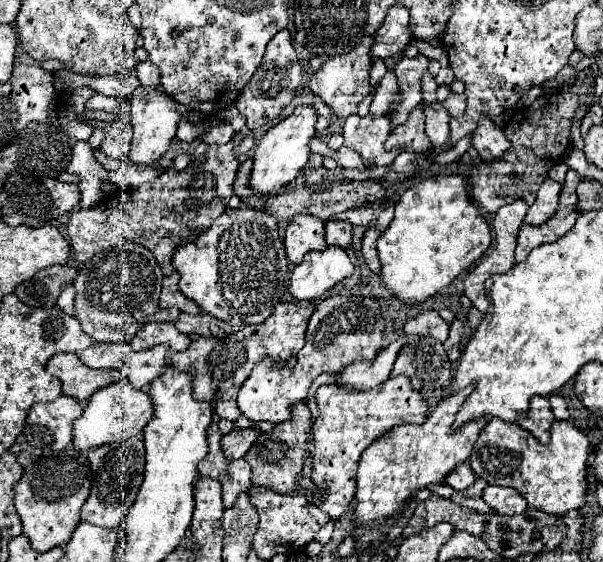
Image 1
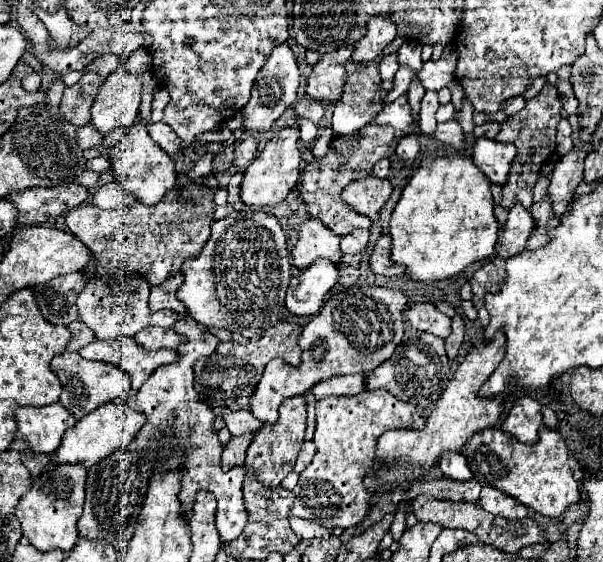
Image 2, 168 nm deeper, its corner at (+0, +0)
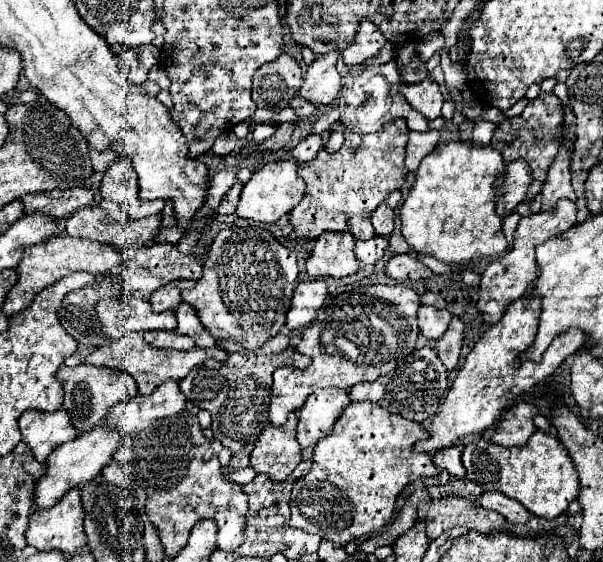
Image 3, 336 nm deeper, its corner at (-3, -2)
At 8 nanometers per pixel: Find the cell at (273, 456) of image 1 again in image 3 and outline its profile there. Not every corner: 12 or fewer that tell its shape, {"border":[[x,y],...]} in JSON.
{"border":[[297,412],[267,426],[251,452],[251,468],[285,480],[301,462]]}

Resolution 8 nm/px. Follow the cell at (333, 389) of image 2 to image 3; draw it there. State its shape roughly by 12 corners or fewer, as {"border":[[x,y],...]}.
{"border":[[341,388],[313,392],[299,410],[301,448],[329,432],[349,402]]}

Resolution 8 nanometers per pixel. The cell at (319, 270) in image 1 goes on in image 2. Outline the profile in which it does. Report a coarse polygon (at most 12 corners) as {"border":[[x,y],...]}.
{"border":[[320,258],[288,286],[286,310],[320,312],[338,266]]}

